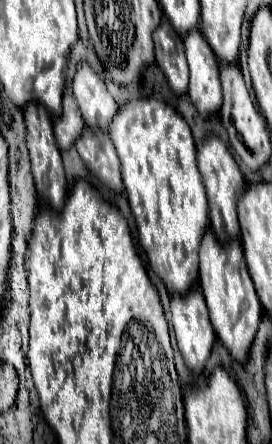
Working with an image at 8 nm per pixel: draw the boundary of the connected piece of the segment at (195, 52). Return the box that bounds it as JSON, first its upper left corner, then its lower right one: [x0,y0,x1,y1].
[184,30,222,116]

